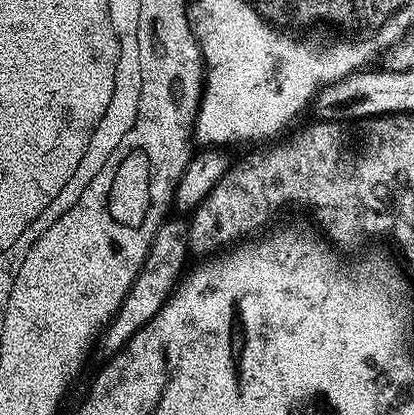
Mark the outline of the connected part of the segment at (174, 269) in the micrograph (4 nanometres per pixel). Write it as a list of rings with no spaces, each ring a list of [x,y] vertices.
[[[183,218],[172,219],[161,223],[154,241],[150,245],[147,257],[144,258],[144,267],[138,273],[138,277],[130,285],[122,305],[116,310],[116,316],[108,322],[108,326],[98,336],[98,351],[104,357],[111,357],[120,351],[141,329],[156,318],[156,314],[162,309],[162,305],[174,286],[181,278],[183,261],[188,252],[188,224]]]

